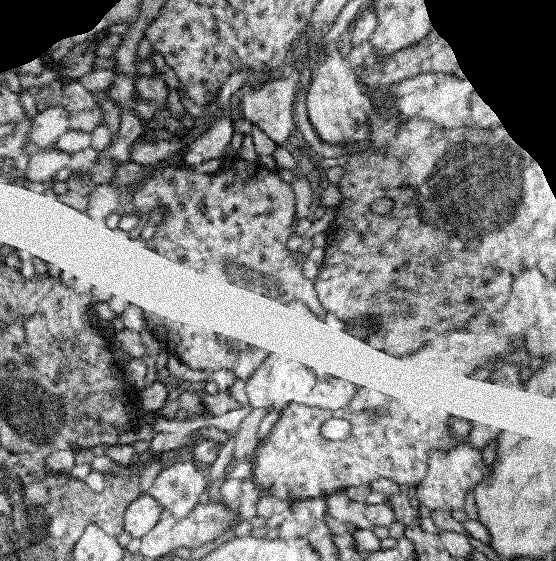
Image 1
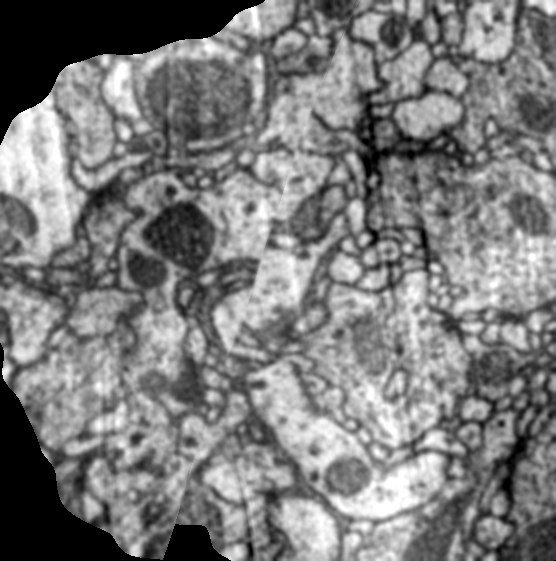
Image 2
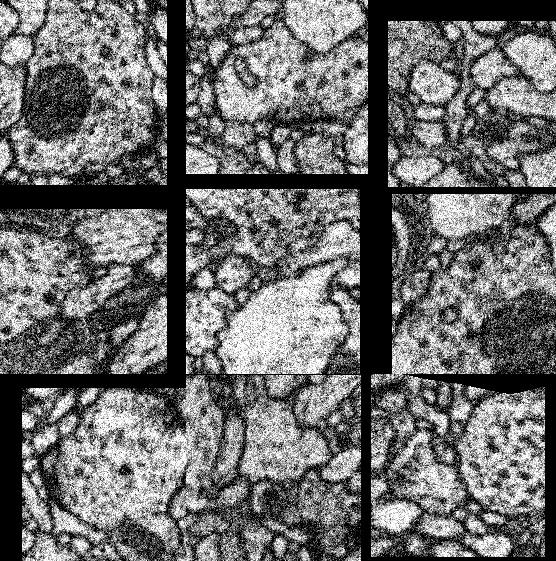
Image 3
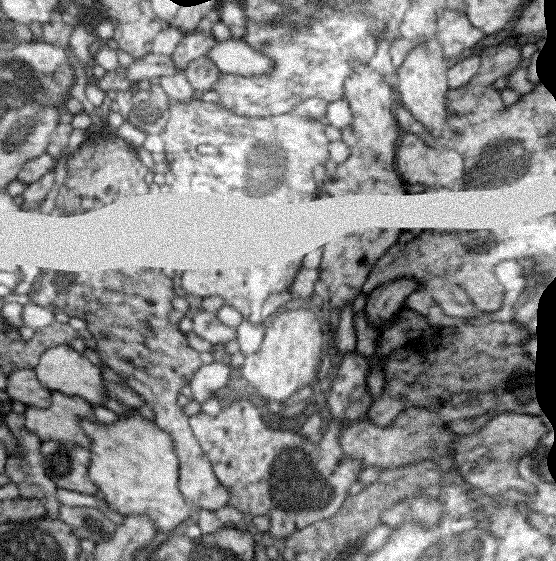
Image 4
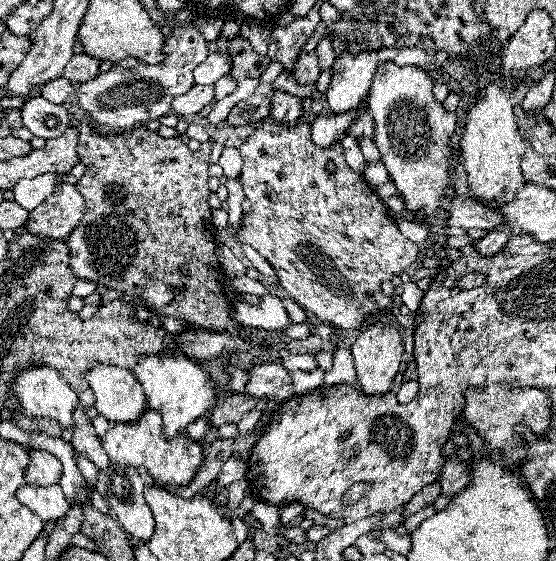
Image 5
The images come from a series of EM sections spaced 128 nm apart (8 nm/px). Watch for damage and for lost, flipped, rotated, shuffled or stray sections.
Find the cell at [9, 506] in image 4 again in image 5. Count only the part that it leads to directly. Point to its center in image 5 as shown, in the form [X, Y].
[114, 545]

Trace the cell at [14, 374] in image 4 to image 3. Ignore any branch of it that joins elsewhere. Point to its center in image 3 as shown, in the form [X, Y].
[488, 71]

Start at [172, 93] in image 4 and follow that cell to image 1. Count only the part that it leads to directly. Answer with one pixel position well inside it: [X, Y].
[147, 153]

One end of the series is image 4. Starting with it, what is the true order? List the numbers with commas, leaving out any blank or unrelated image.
4, 2, 5, 1, 3

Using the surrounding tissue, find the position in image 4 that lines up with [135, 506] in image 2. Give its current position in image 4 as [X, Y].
[494, 258]

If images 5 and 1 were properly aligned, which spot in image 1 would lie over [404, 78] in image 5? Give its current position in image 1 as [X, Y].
[249, 72]

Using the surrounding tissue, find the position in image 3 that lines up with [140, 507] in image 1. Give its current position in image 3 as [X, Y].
[485, 60]

